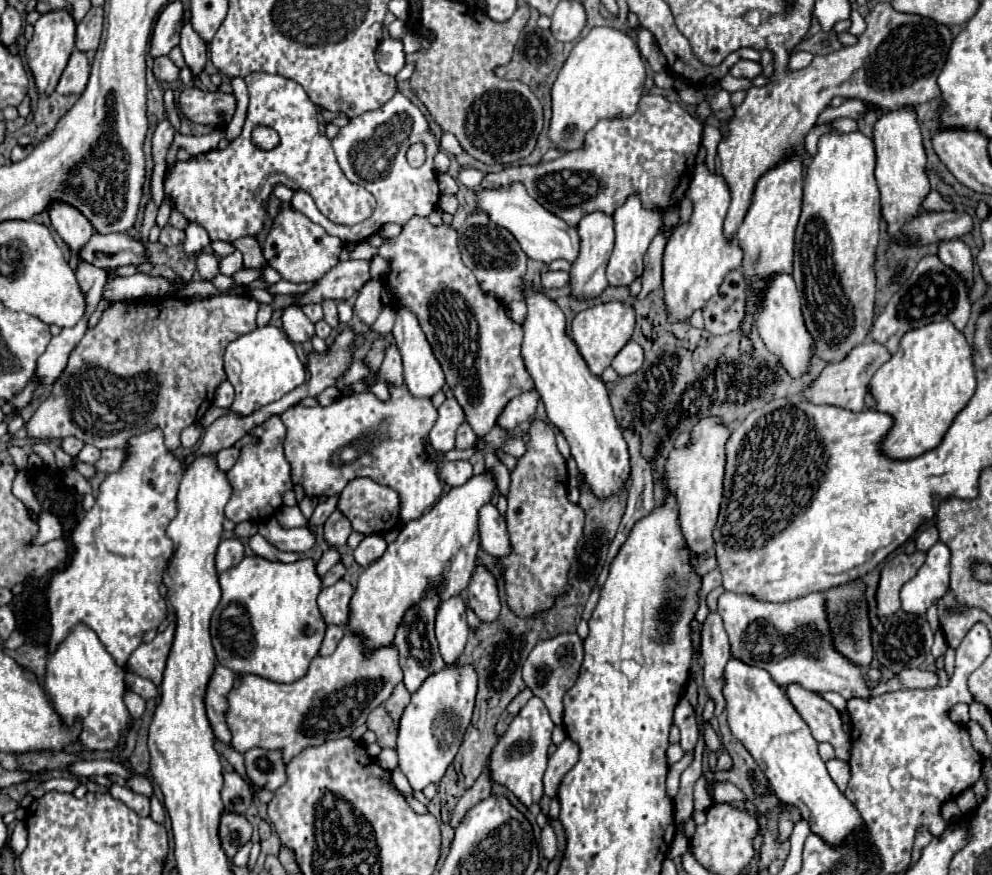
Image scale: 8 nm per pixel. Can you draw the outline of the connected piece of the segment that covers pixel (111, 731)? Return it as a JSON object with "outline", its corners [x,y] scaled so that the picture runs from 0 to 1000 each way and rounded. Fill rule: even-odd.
{"outline":[[[86,713],[74,715],[66,731],[53,745],[47,745],[43,784],[68,827],[76,825],[76,821],[84,823],[80,848],[92,859],[114,857],[122,837],[132,827],[132,816],[124,802],[126,766],[116,759],[100,727]]]}

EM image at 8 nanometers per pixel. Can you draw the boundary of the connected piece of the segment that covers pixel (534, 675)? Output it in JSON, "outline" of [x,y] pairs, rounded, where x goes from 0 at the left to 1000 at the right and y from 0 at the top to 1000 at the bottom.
{"outline":[[[564,725],[559,729],[543,734],[527,759],[527,779],[537,791],[537,795],[545,798],[555,816],[555,823],[566,830],[568,827],[568,795],[580,782],[584,773],[588,754],[588,731],[582,725]]]}

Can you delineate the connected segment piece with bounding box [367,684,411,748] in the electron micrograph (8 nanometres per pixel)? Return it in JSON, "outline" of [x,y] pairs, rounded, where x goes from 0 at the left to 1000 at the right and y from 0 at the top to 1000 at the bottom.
{"outline":[[[400,782],[398,789],[396,789],[396,793],[390,798],[390,802],[386,802],[384,807],[380,807],[372,816],[370,832],[374,837],[378,837],[380,850],[384,855],[398,855],[402,823],[404,823],[404,816],[408,811],[412,798],[414,798],[414,793],[410,791],[410,786],[406,782]]]}

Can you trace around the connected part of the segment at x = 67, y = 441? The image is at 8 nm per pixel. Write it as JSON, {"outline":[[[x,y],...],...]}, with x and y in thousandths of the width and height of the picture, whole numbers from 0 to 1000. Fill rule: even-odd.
{"outline":[[[68,499],[63,502],[60,511],[73,522],[78,521],[82,512],[84,512],[85,505],[76,499]]]}

